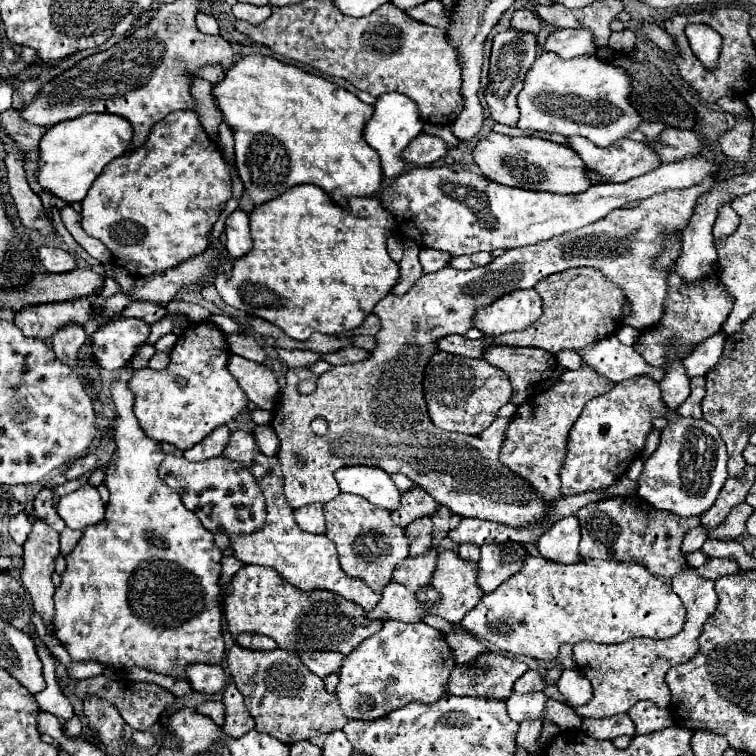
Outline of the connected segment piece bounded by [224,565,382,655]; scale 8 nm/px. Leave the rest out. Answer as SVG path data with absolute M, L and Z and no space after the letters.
M244 565L234 575L230 595L224 599L224 611L226 625L234 639L244 631L260 633L272 637L280 649L288 651L338 651L348 655L382 627L382 621L368 621L360 605L328 591L304 593L288 585L274 569L258 565Z

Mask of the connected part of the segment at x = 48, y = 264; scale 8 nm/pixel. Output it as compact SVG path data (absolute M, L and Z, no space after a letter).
M40 247L38 249L38 257L40 257L40 263L46 267L46 271L50 271L50 273L66 273L66 271L76 267L74 257L70 257L62 249Z

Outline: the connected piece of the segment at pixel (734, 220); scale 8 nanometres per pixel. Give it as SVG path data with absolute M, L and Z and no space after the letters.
M726 203L720 211L718 211L718 219L714 223L714 241L722 241L724 237L732 235L738 227L738 215L732 211L731 203Z

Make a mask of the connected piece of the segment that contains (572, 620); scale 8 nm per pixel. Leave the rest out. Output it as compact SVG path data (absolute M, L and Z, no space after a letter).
M526 557L522 571L512 575L492 593L484 595L482 601L458 623L452 625L442 617L428 615L424 623L446 633L454 627L474 633L476 637L488 641L494 649L512 653L512 655L528 655L542 661L552 661L558 657L558 649L562 643L622 643L634 637L650 637L650 639L668 639L682 631L686 619L686 607L680 597L672 591L672 585L664 579L654 577L644 569L644 565L632 561L602 561L602 559L580 559L576 565L558 565L544 557Z

